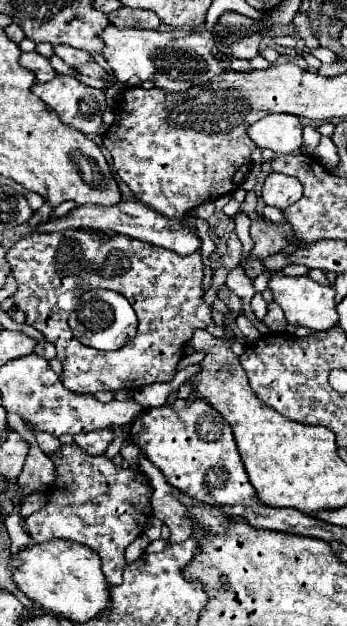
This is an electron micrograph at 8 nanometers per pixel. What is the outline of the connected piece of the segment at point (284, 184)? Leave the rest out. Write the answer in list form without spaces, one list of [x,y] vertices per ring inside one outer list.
[[[271,172],[265,176],[261,198],[269,206],[285,210],[287,206],[291,206],[293,202],[297,202],[301,198],[301,192],[303,192],[303,186],[297,178],[285,176],[279,172]]]

